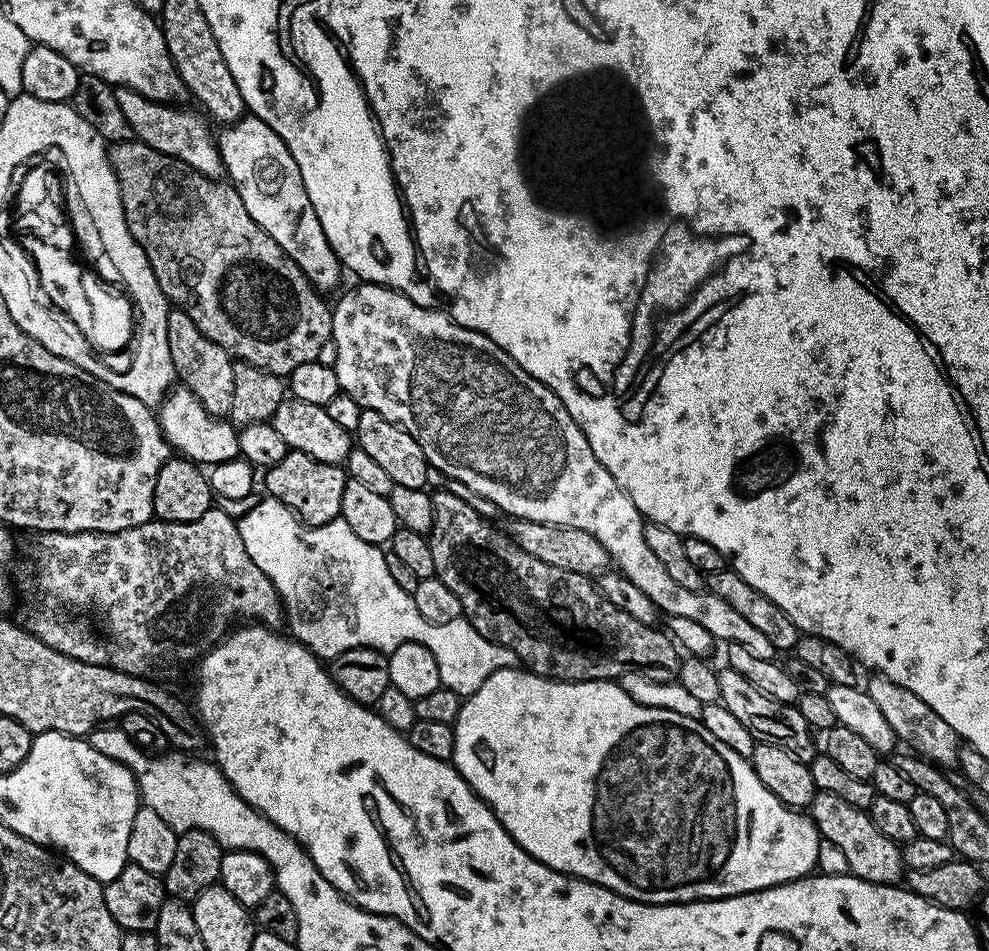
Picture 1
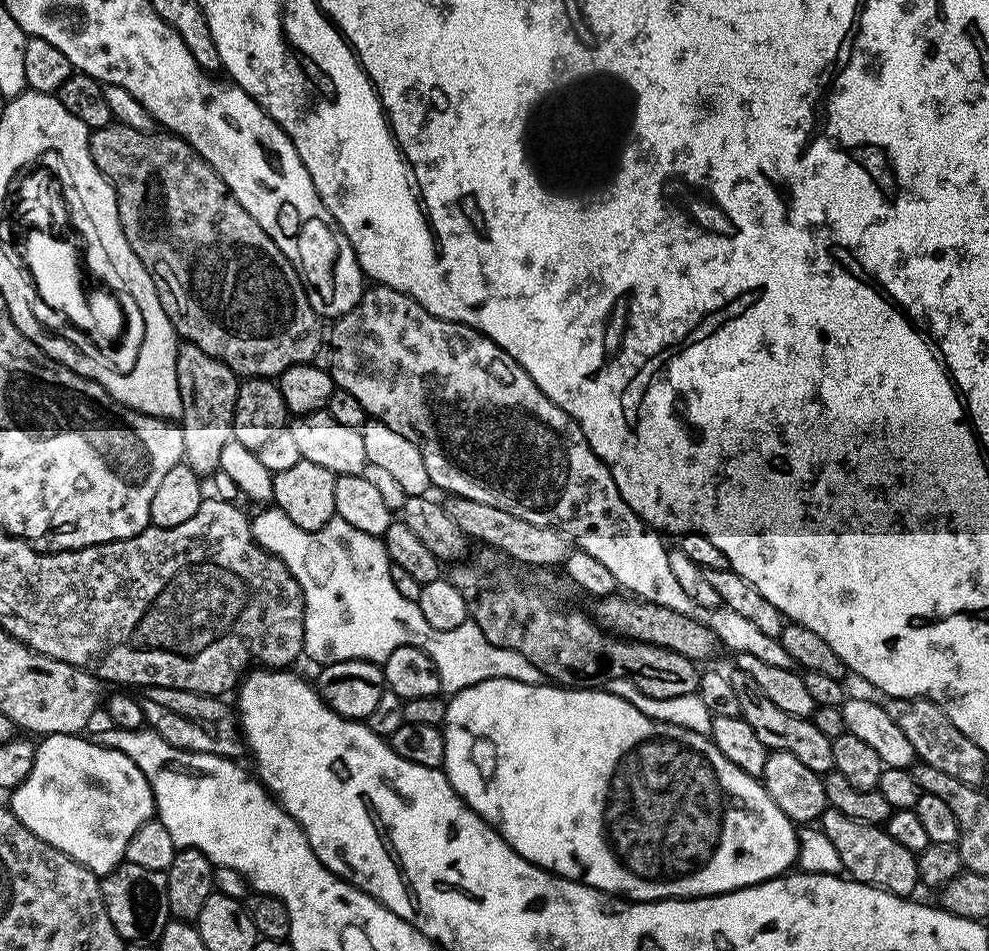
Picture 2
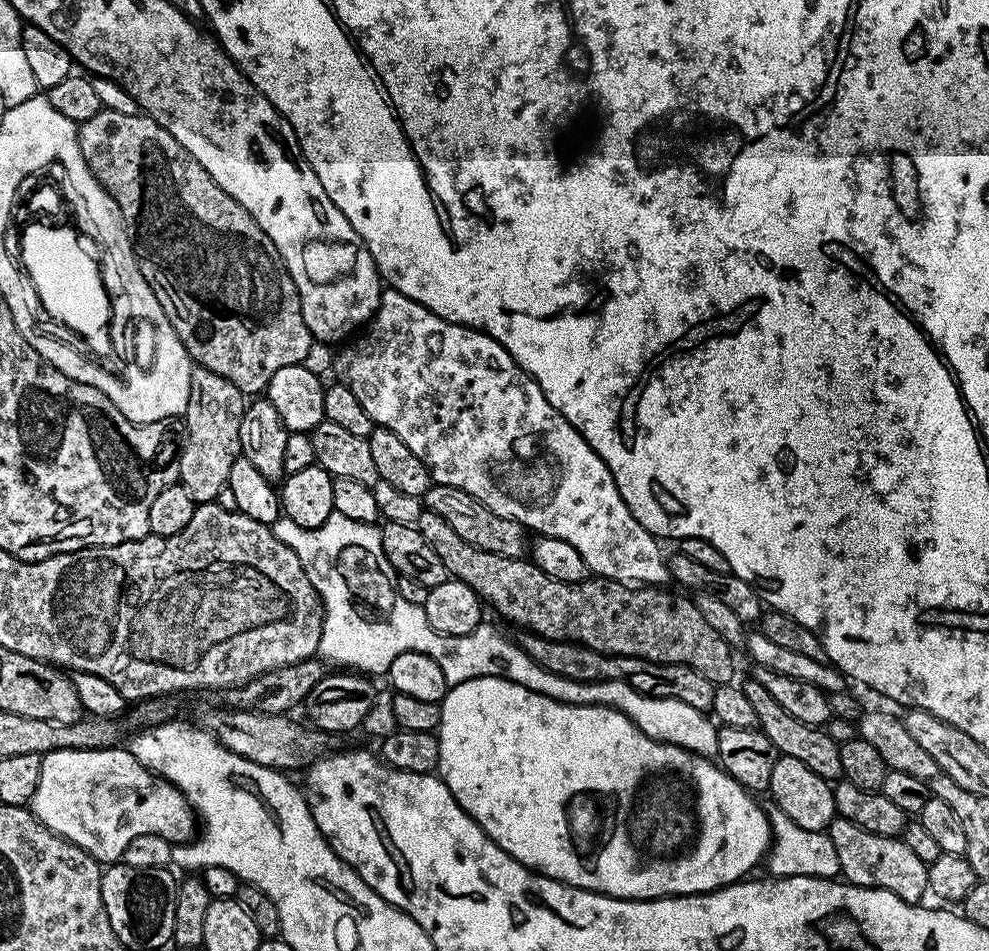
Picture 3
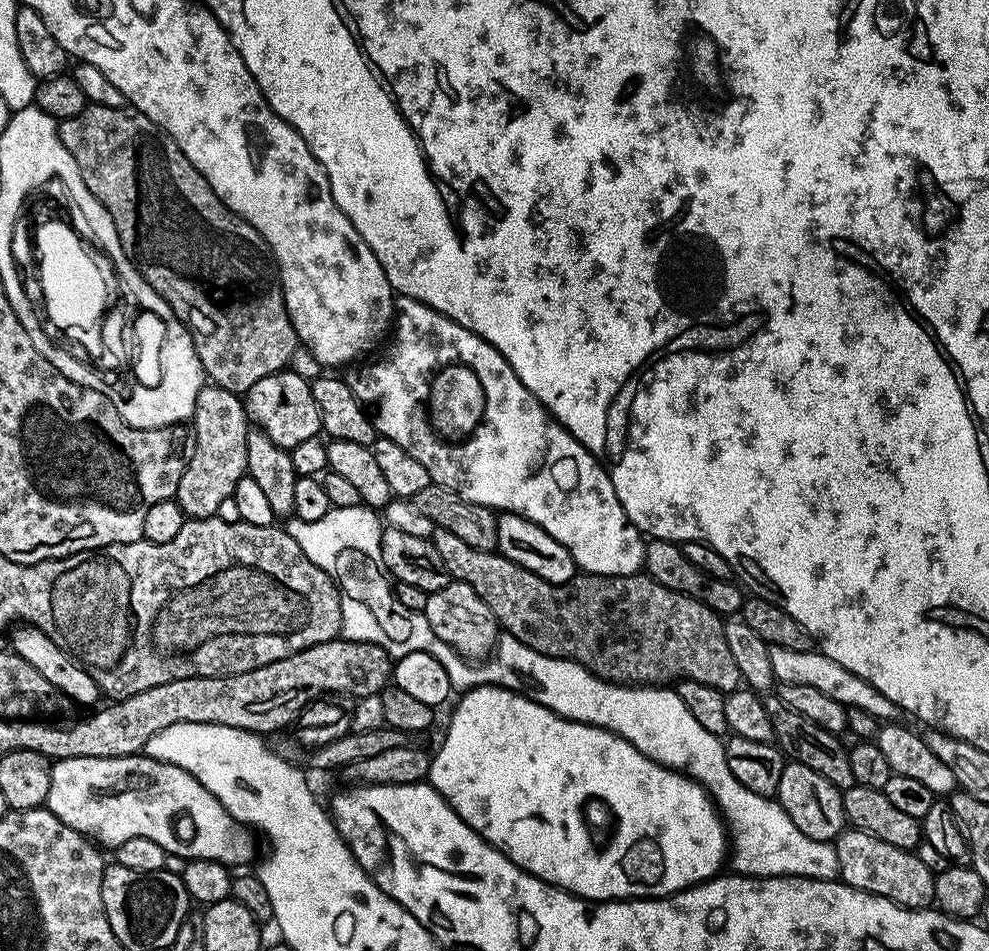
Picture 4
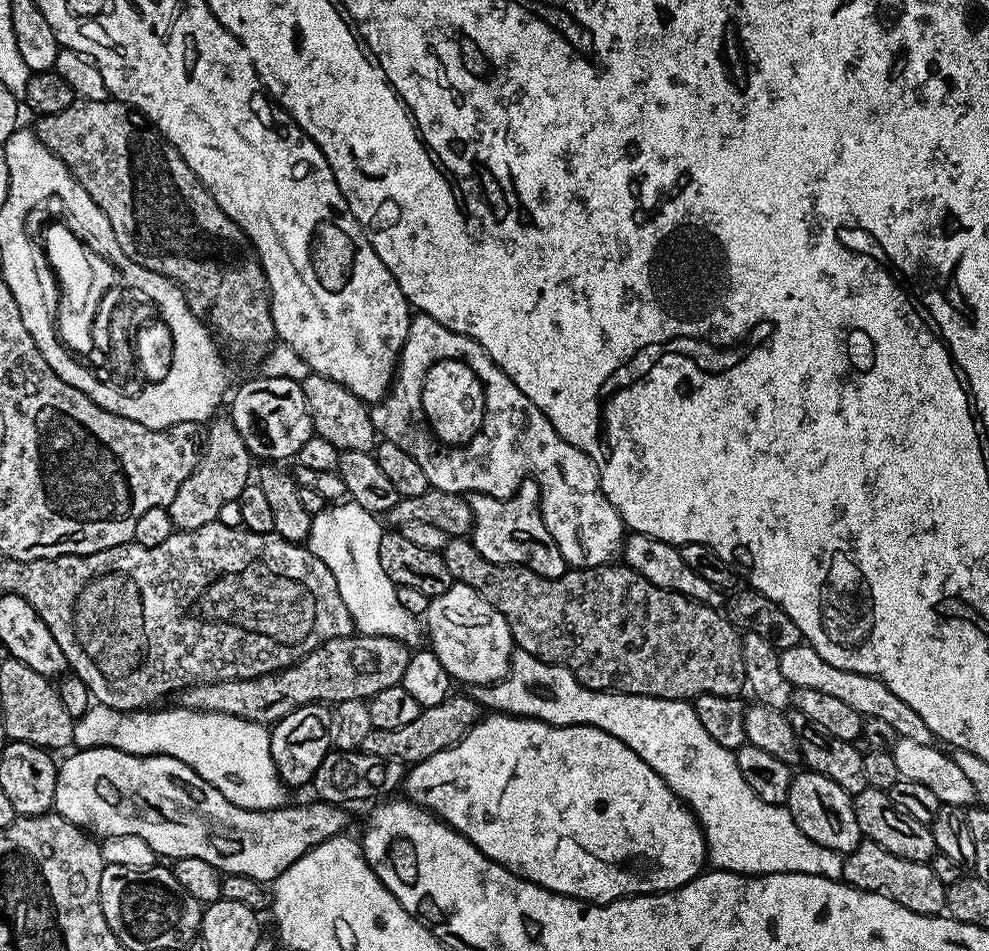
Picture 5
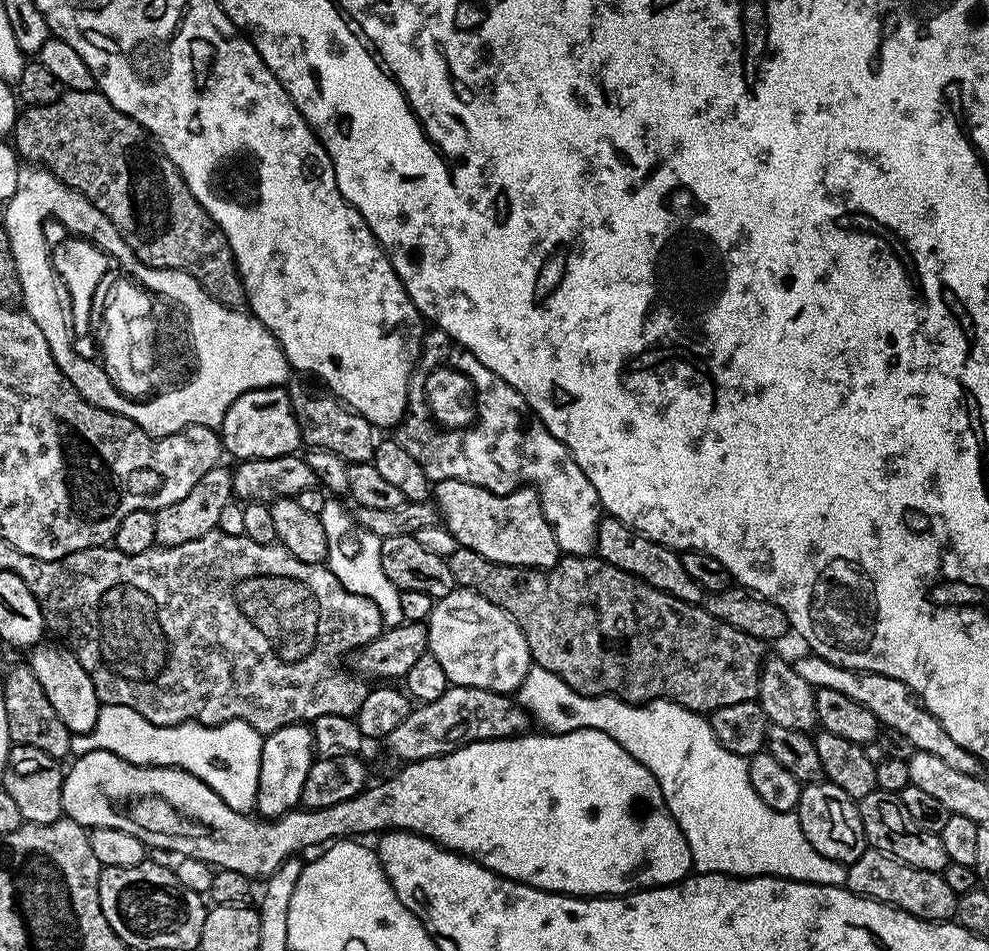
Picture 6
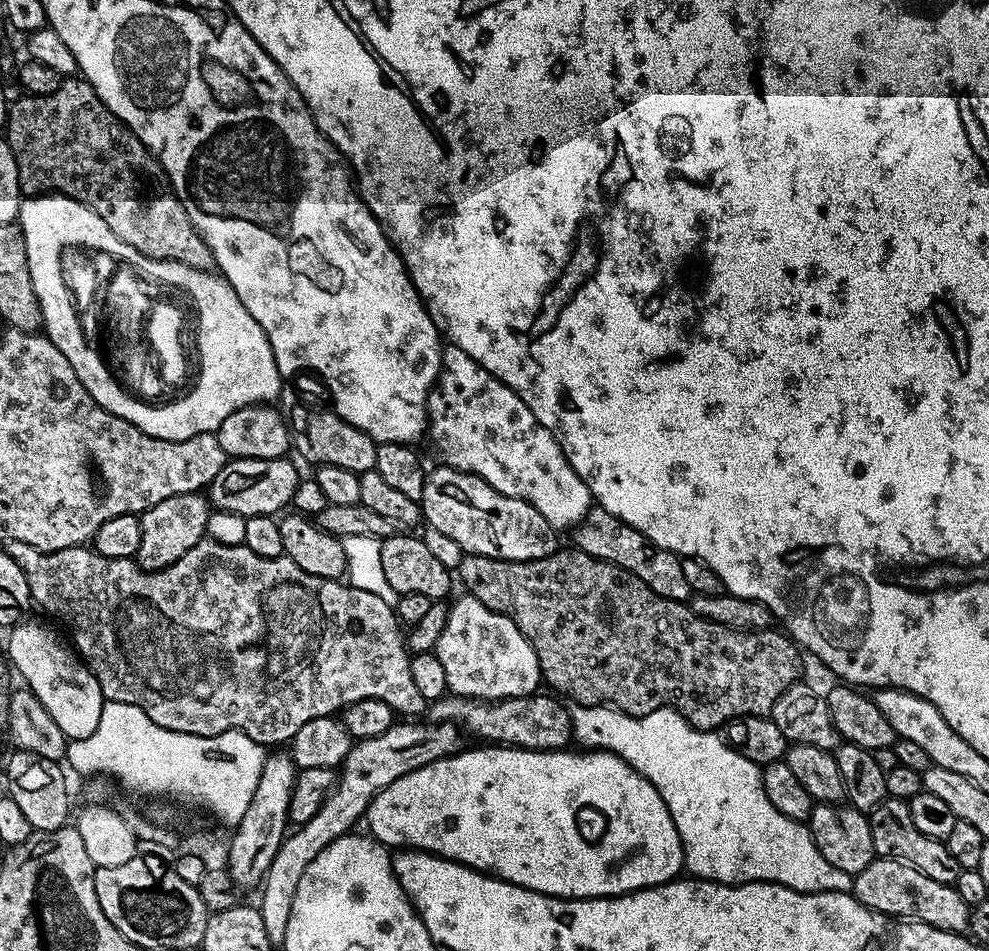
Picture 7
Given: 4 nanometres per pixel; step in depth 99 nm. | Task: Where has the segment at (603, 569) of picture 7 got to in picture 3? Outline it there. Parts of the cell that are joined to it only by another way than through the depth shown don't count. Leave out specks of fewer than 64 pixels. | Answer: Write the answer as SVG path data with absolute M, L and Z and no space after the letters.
M425 510L414 526L422 534L422 538L426 538L430 546L434 546L451 579L470 586L470 590L474 590L487 607L489 604L504 619L524 628L520 630L525 633L547 640L567 640L607 656L637 656L659 664L690 666L698 670L698 674L706 674L706 678L710 678L710 682L717 686L733 683L732 675L736 672L732 665L733 645L727 644L722 634L718 634L718 630L714 630L714 626L710 626L710 622L702 618L695 599L679 591L667 592L669 589L664 586L633 586L623 580L603 578L589 578L579 580L577 584L567 584L550 578L531 559L502 558L502 554L490 554L486 550L470 546L463 538L458 538L458 534L454 534L453 528L444 519L438 518L438 514L433 512Z

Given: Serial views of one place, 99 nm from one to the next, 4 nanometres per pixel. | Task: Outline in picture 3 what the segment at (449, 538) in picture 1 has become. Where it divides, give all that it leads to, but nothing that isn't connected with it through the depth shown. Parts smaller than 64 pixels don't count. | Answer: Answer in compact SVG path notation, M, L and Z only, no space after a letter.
M524 634L521 637L518 640L520 647L526 654L530 654L530 658L534 658L534 662L538 662L538 666L562 674L566 678L574 678L578 682L624 680L644 696L674 698L678 702L686 702L686 706L694 706L694 710L705 714L711 713L714 706L717 685L712 684L710 678L706 678L706 674L698 674L698 670L690 666L659 664L637 656L607 656L567 640L547 640L531 634Z

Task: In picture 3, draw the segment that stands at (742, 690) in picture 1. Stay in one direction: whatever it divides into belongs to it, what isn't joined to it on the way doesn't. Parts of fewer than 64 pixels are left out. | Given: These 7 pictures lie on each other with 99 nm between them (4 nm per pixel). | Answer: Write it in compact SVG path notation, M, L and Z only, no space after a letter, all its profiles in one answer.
M748 678L748 681L743 681L742 687L750 706L754 709L760 731L766 734L766 738L770 738L770 742L774 742L779 755L798 758L798 762L810 766L814 774L829 782L839 781L843 777L841 744L834 742L834 738L830 738L830 734L824 728L806 726L806 722L798 722L798 718L786 714L786 710L778 706L778 701L767 692L762 682Z

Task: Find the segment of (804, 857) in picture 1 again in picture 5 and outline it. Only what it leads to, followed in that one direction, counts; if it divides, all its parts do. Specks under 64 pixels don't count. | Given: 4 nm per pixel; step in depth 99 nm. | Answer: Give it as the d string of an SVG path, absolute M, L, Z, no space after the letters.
M488 714L479 720L453 748L426 758L421 764L413 764L407 769L402 792L407 799L424 808L433 816L450 825L458 834L474 845L486 858L498 862L514 875L523 880L534 882L559 896L573 896L575 900L587 900L598 904L609 904L612 900L622 900L626 896L639 896L653 892L670 892L681 888L686 882L699 876L706 868L706 849L704 831L693 816L688 805L683 804L666 786L666 782L630 746L618 738L606 734L600 728L588 724L547 724L541 720L530 720L526 716L509 716L507 714Z

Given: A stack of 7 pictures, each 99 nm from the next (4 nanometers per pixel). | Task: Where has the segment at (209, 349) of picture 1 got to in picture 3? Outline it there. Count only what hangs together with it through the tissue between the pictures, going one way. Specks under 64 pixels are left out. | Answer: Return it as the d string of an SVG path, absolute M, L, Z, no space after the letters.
M193 367L190 378L190 402L182 417L184 426L184 449L180 459L180 479L185 490L194 498L197 506L216 502L219 492L227 488L231 467L240 454L240 423L246 407L246 396L234 386L234 382L226 382L222 374L214 374L214 370Z

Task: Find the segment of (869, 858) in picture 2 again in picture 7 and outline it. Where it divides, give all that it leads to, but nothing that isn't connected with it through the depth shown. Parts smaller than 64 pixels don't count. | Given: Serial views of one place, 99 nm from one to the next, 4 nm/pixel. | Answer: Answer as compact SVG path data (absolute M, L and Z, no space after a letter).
M872 860L866 870L853 875L851 893L858 902L873 908L875 912L885 912L893 918L911 918L947 932L967 933L972 917L972 908L962 894L958 894L955 886L934 882L934 878L926 878L922 870L903 864L900 860Z

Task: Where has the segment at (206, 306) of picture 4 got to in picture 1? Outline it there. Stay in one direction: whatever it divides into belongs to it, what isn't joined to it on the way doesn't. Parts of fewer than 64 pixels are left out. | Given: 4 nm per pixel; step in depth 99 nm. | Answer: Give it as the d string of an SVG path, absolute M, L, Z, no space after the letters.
M135 138L115 141L109 147L108 161L112 163L112 169L118 178L118 186L122 194L122 210L126 214L126 226L130 226L130 234L134 234L134 242L138 242L138 246L146 250L146 258L150 258L154 278L158 278L158 286L162 286L169 302L186 314L190 314L190 318L194 318L194 326L198 326L198 330L202 330L202 334L206 334L210 342L218 342L218 346L222 346L222 350L226 350L228 355L237 361L265 368L266 371L273 372L281 378L287 378L291 372L298 370L302 362L318 360L318 350L322 350L322 346L326 346L326 342L332 339L332 308L324 301L327 299L309 282L303 270L285 254L282 246L278 246L278 242L274 242L274 238L270 238L270 234L266 234L266 230L262 230L262 226L258 226L258 222L250 218L250 210L246 210L238 190L232 187L231 183L223 179L211 180L209 176L204 176L198 170L186 166L186 162L178 158L170 158L154 150L154 146L146 146Z

